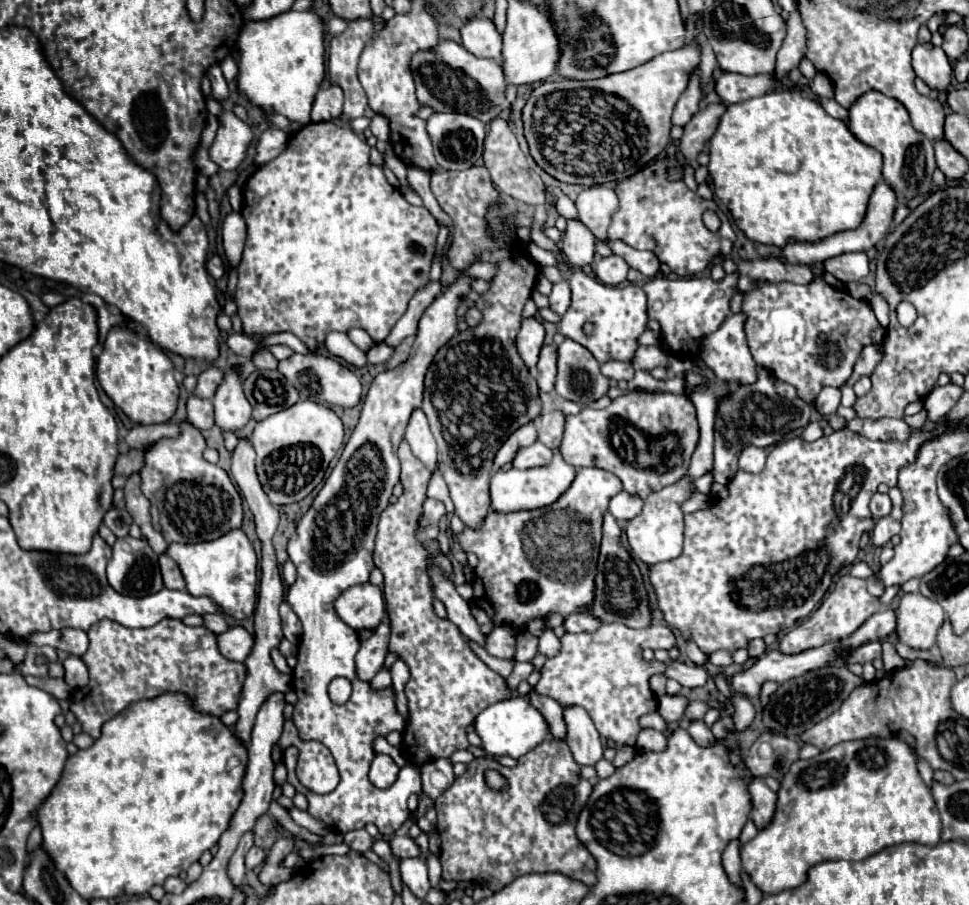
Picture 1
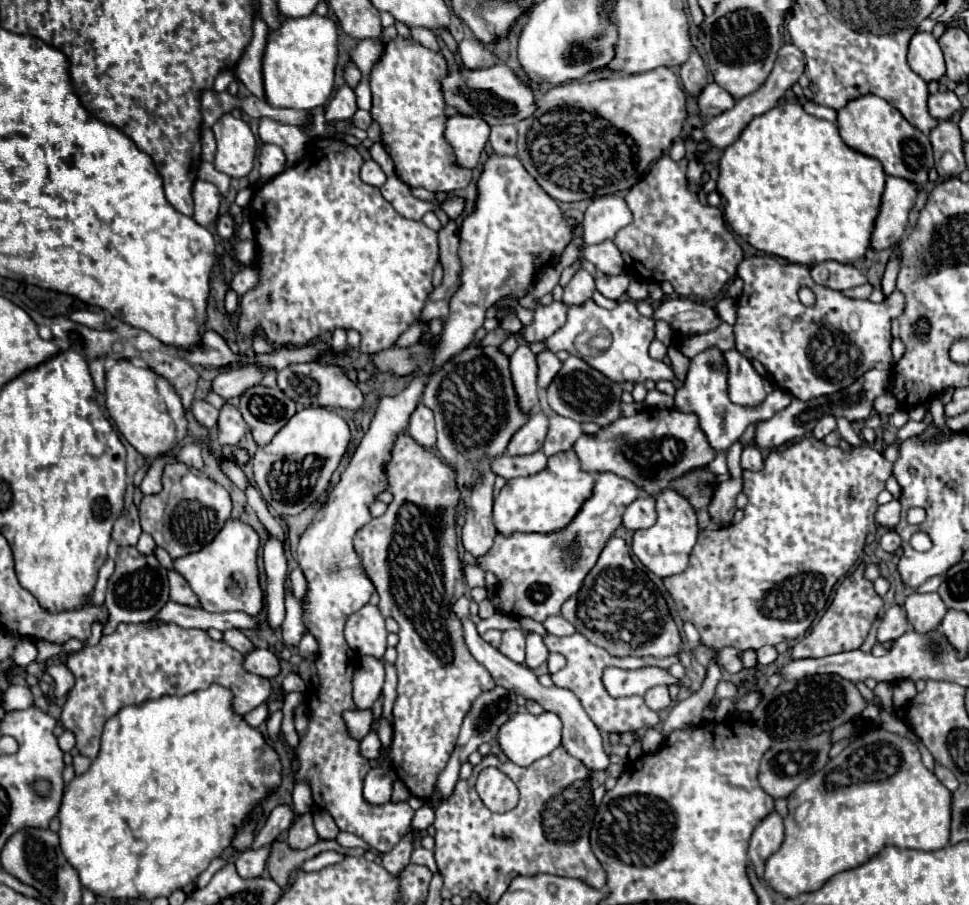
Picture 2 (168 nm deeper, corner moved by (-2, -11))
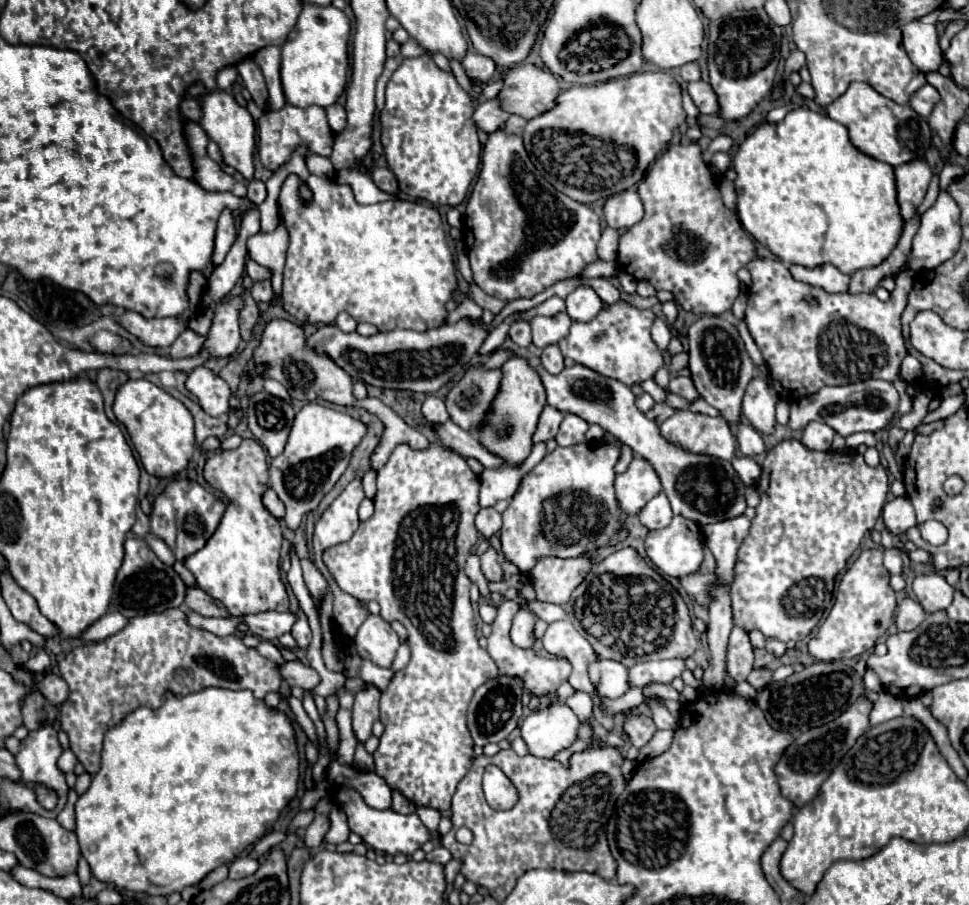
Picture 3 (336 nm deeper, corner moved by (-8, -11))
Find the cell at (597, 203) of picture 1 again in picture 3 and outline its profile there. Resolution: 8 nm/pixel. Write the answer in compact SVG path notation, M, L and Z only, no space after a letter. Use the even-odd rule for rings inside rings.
M628 188L620 194L614 194L604 204L604 216L612 228L630 228L638 224L644 216L642 200L636 188Z

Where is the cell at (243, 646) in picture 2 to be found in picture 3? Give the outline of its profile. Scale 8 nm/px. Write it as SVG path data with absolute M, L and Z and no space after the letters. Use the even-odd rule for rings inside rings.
M262 640L260 642L260 646L258 646L258 652L264 656L264 658L268 658L268 660L272 660L274 664L278 664L278 666L282 666L286 660L282 658L282 654L280 654L280 650L272 644L272 642L268 642L268 640Z

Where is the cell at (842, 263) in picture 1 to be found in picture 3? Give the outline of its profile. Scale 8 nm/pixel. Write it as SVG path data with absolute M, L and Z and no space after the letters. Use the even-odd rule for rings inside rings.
M792 264L790 274L794 276L794 280L822 288L826 292L846 292L848 282L850 282L850 276L838 272L838 268L834 268L832 264L824 264L824 266L818 266L814 270Z

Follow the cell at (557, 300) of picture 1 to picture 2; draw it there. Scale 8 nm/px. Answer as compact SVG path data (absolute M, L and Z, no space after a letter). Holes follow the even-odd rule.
M552 302L548 306L538 304L534 310L534 324L522 328L522 338L526 342L538 342L552 336L560 326L564 326L568 306L564 302Z

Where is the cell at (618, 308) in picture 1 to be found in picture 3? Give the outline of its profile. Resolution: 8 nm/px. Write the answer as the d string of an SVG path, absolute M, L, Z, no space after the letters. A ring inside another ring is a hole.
M616 302L604 308L592 322L572 322L570 334L558 342L564 356L572 358L606 378L620 380L626 386L640 384L654 376L658 368L664 366L662 352L650 336L650 326L654 322L652 310L638 310L626 302Z

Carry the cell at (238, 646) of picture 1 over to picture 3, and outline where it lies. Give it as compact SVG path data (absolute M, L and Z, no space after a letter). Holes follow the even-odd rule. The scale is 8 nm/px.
M286 662L284 666L278 666L278 670L290 686L300 686L302 690L312 690L314 686L320 684L320 674L314 668L304 666L302 662Z

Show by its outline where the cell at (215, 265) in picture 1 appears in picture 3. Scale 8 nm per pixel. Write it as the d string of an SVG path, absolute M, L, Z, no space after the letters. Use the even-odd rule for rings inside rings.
M262 280L262 282L256 282L252 286L252 298L256 302L270 302L274 298L274 292L272 292L272 286L270 286L270 280Z

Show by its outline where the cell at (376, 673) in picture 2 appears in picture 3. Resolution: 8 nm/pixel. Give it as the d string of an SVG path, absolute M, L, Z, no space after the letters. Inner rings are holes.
M368 686L366 690L360 690L356 696L354 708L352 708L352 730L358 742L366 742L372 736L372 724L378 718L378 700L380 690L376 686Z

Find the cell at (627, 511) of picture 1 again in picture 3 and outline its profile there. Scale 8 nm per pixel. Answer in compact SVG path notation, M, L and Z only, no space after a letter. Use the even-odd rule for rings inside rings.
M660 492L658 496L654 496L642 510L640 510L640 522L650 528L650 530L656 530L656 528L664 528L670 524L672 520L672 508L670 508L670 502L668 502L668 496L664 492Z

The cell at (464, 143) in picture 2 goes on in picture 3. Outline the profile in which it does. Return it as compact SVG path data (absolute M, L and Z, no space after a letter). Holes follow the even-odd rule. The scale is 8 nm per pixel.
M492 98L492 100L486 100L486 102L478 104L474 114L472 114L472 120L476 122L476 126L482 128L488 134L494 132L496 128L504 126L508 118L510 118L510 114L502 112L502 106L498 104L498 98Z

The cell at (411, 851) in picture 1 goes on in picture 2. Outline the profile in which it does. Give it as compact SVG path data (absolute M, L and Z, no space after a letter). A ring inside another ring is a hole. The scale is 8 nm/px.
M422 846L414 848L414 852L412 852L412 856L410 856L410 862L412 862L412 864L422 864L422 866L428 866L434 874L438 872L436 862L434 862L434 854L432 854L430 850L422 848Z

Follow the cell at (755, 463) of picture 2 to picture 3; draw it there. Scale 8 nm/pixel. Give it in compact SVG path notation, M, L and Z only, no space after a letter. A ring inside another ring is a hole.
M738 422L734 426L734 432L736 432L740 454L744 454L744 456L758 456L758 454L762 454L766 450L764 442L762 442L762 436L752 426Z

